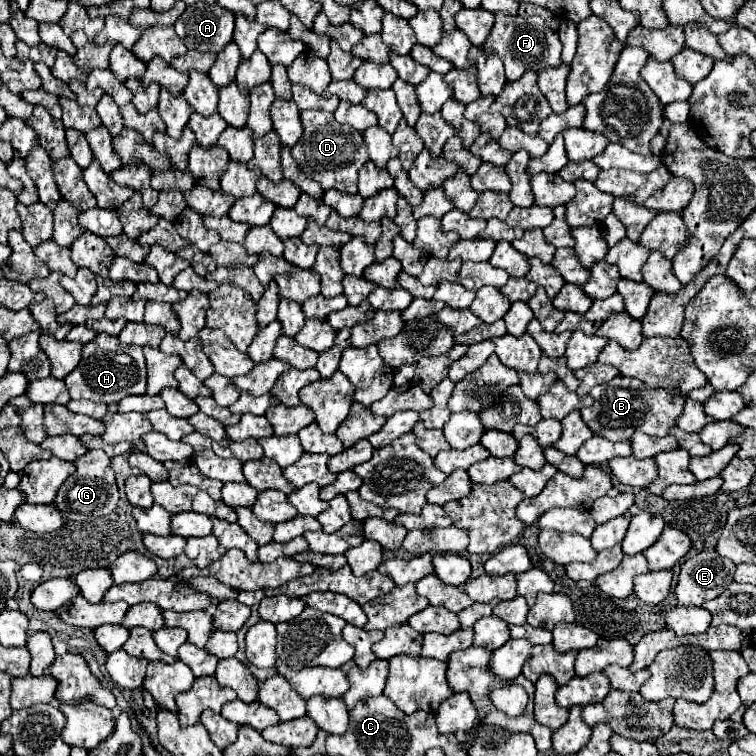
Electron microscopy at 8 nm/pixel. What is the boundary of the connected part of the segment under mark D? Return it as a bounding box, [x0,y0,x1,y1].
[292,109,370,195]

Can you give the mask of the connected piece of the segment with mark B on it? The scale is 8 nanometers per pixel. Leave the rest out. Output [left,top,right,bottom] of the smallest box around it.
[580,375,684,441]

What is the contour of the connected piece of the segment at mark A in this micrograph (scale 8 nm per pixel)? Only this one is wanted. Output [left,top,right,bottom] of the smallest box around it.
[176,3,234,53]

